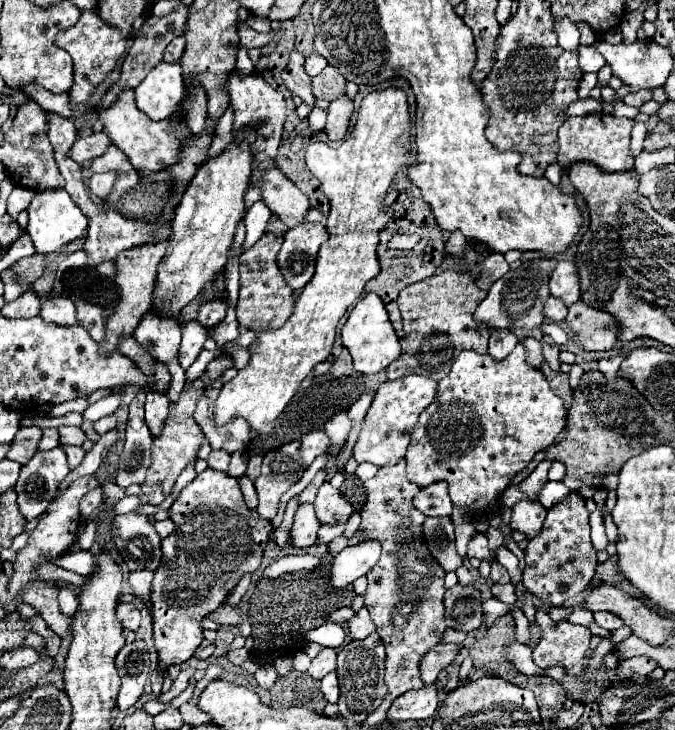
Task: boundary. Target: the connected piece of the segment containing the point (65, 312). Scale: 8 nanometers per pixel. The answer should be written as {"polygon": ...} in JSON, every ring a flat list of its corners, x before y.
{"polygon":[[49,298,41,302,41,312,43,320,49,320,51,324,61,324,61,326,75,326,77,316,75,316,75,306,69,298]]}

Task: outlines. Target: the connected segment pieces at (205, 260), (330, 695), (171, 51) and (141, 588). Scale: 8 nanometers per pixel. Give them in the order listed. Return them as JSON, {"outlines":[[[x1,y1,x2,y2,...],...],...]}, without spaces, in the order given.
{"outlines":[[[249,130,249,136,241,144,231,142,231,146,221,156,217,156,217,158,209,160,205,166,201,166,197,170,197,174,193,176,193,180,189,182,189,186,187,186,187,190,185,190,179,206,175,208,171,242,169,242,169,248,167,248,167,256,159,264,159,276,157,276,157,284,155,284,155,290,153,290,153,312,157,312,159,316,163,316,163,318,175,318,189,302,193,302,195,298,199,298,203,286,217,272,221,272,225,268,235,228,237,228,239,220,245,214,243,196,247,192,251,170,253,170,253,154,249,154,249,142,255,140,253,134,255,132]],[[329,672,323,680,321,680,321,692,325,696,327,702,335,704,339,698,339,684,337,684,337,672]],[[177,38,177,40,173,40,173,42,167,46,163,60,165,60,165,62,179,62,181,56,183,56,183,50,185,50,185,40,183,40,183,38]],[[145,570,143,572,129,572,129,584,139,594,141,600,147,600,149,598,151,580,153,580,153,572,145,572]]]}

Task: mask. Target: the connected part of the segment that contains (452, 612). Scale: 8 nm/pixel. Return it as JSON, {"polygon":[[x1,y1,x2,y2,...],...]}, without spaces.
{"polygon":[[461,584,445,592,445,622,453,630,471,632,477,630,483,622,481,594,475,588,465,588]]}

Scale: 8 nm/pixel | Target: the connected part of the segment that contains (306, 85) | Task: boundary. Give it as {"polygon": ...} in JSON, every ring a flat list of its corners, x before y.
{"polygon":[[293,50,287,68,281,72,281,80,285,82,287,90,295,92,305,104,315,106,315,98,311,94,311,78,305,74,303,64,305,64,305,56,301,52]]}

